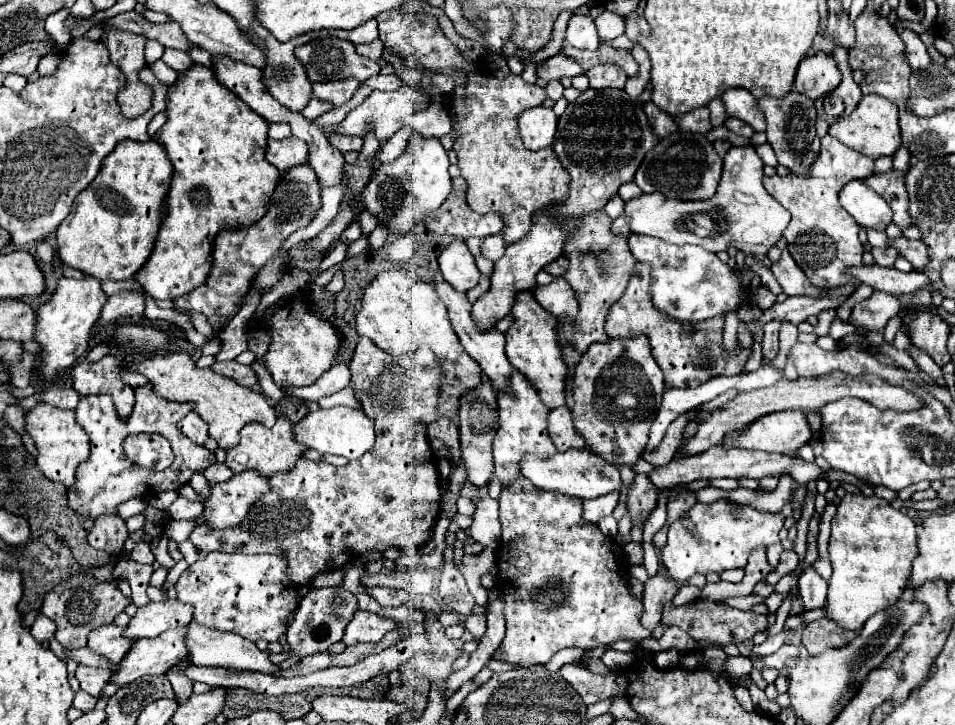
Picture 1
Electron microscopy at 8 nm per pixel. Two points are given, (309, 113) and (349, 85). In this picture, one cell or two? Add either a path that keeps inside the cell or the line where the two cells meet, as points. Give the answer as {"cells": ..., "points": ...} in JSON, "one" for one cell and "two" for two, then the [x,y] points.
{"cells":"two","points":[[313,98],[322,101],[329,101],[330,103],[334,104],[335,108]]}

